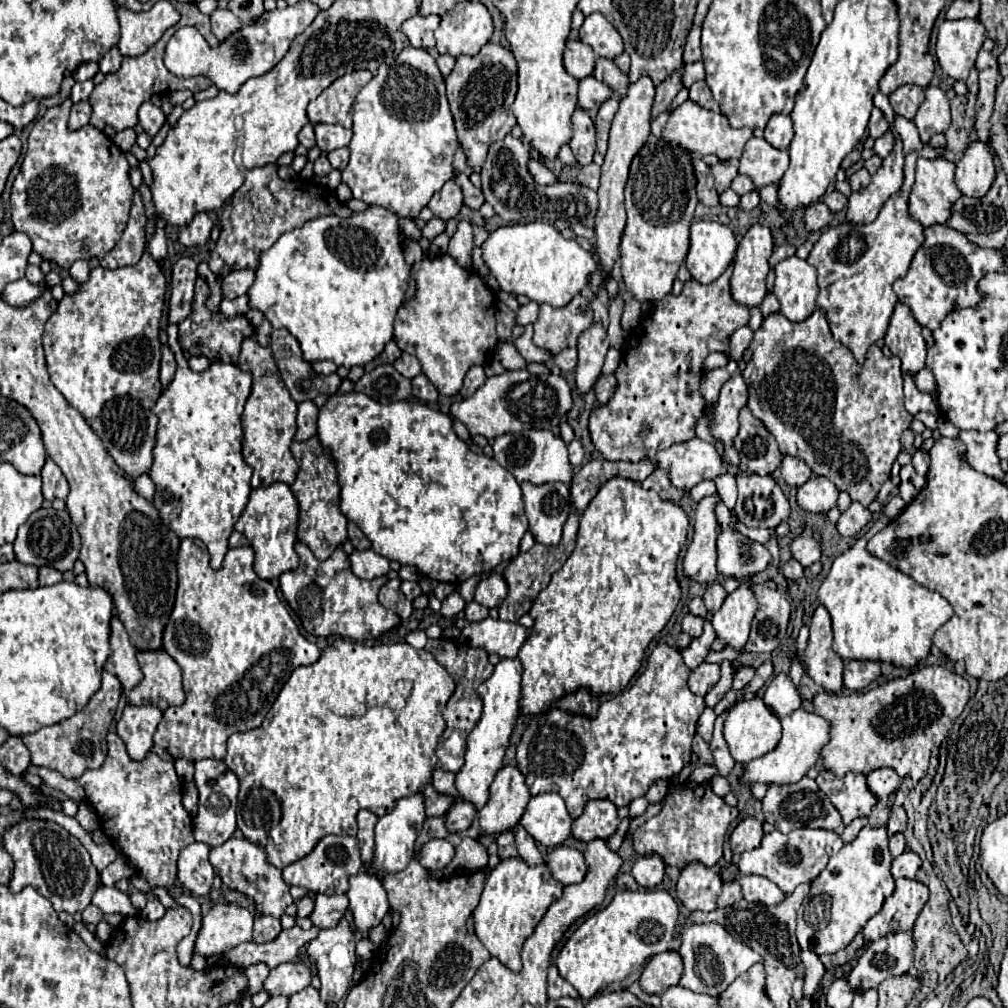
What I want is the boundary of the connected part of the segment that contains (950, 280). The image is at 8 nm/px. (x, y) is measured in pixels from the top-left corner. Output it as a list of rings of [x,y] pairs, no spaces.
[[[933,225],[923,231],[925,241],[915,253],[909,273],[893,283],[893,291],[903,305],[907,305],[921,327],[939,329],[945,315],[953,309],[977,307],[983,299],[979,281],[987,273],[1005,271],[1005,257],[999,249],[983,249],[971,243],[963,233],[947,225]]]

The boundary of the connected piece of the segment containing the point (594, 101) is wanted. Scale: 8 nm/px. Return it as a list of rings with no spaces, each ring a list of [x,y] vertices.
[[[585,77],[579,81],[579,107],[581,109],[595,109],[605,103],[613,95],[613,89],[595,77]]]

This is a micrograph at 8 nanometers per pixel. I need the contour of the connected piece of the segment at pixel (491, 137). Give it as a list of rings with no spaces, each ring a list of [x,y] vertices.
[[[487,43],[473,57],[467,57],[467,55],[457,57],[457,63],[451,75],[445,79],[445,83],[447,83],[451,113],[455,119],[457,139],[461,149],[467,155],[469,171],[481,173],[481,167],[487,157],[487,149],[495,141],[503,139],[515,125],[515,115],[511,111],[511,105],[517,95],[515,57],[507,47],[499,43]]]

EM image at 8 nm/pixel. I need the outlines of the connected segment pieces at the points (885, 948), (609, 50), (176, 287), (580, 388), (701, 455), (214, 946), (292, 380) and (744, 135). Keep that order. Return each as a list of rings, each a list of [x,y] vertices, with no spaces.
[[[889,933],[873,941],[849,975],[849,985],[855,991],[877,989],[877,985],[895,975],[903,975],[913,967],[913,939],[907,933]]]
[[[593,13],[593,15],[585,17],[585,23],[581,25],[579,35],[581,35],[583,43],[593,47],[597,57],[615,59],[617,55],[623,53],[621,35],[601,13]]]
[[[181,257],[173,265],[171,297],[169,297],[169,323],[179,325],[191,313],[193,285],[197,281],[197,263],[191,257]]]
[[[593,323],[585,333],[581,333],[577,341],[579,363],[575,367],[575,387],[579,395],[585,395],[589,389],[593,389],[595,381],[601,375],[607,349],[609,349],[609,339],[601,323]]]
[[[699,437],[659,451],[653,461],[657,461],[659,469],[669,469],[671,481],[677,489],[691,489],[703,479],[715,479],[723,473],[749,475],[749,471],[739,465],[725,463],[713,445]]]
[[[219,903],[203,917],[203,925],[197,933],[193,953],[201,957],[225,955],[239,943],[251,941],[253,915],[237,905]]]
[[[287,329],[271,331],[271,351],[277,369],[281,373],[281,379],[297,403],[315,399],[319,393],[333,395],[339,391],[341,377],[337,373],[331,375],[315,373],[311,365],[303,361],[301,347]]]
[[[685,101],[683,105],[679,105],[671,115],[669,115],[669,121],[663,129],[663,139],[667,143],[673,143],[673,145],[679,145],[683,147],[685,151],[691,151],[691,153],[697,153],[697,155],[717,155],[721,161],[725,159],[739,159],[741,153],[743,153],[743,147],[745,143],[753,137],[753,131],[751,129],[733,129],[729,127],[727,119],[721,115],[721,113],[715,113],[715,111],[709,111],[693,101]]]

